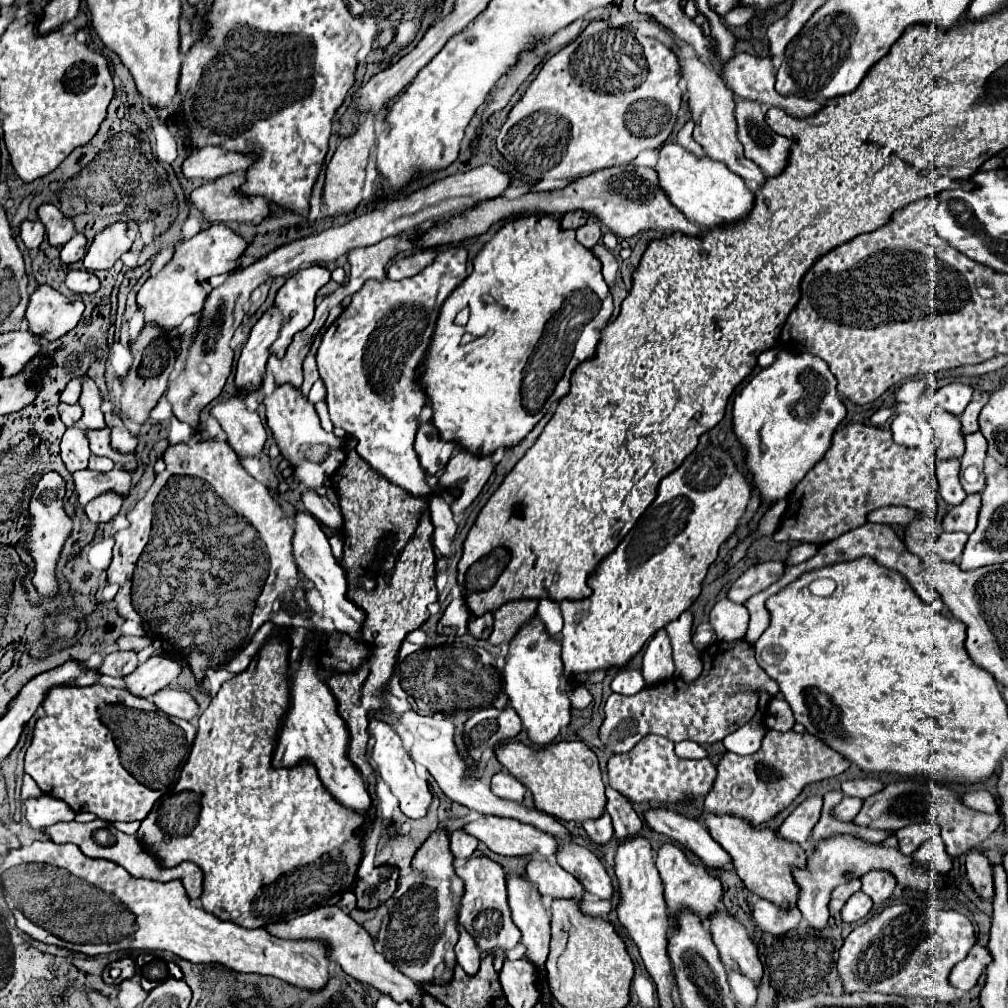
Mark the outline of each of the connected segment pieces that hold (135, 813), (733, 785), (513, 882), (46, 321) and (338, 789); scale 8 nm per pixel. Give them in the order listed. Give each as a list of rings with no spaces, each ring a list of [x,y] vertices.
[[[93,684],[85,688],[69,688],[69,686],[53,688],[49,690],[43,702],[47,716],[37,720],[31,746],[27,748],[25,772],[39,784],[43,794],[67,802],[69,808],[75,812],[91,812],[97,818],[103,818],[107,822],[143,820],[167,790],[157,788],[157,792],[153,792],[153,788],[145,788],[141,780],[133,780],[133,776],[125,772],[125,764],[121,764],[121,756],[117,756],[117,744],[113,744],[113,736],[109,736],[109,728],[101,724],[101,708],[105,708],[105,704],[125,704],[125,708],[145,708],[145,712],[149,712],[149,708],[157,708],[153,702],[133,696],[129,690],[105,688],[101,684]]]
[[[769,730],[759,752],[751,756],[739,756],[733,752],[723,754],[717,764],[717,778],[713,782],[713,788],[705,798],[705,808],[711,814],[731,814],[747,818],[759,826],[785,810],[807,784],[833,778],[845,772],[849,764],[849,760],[845,760],[839,752],[833,752],[833,748],[829,748],[825,742],[817,740],[809,732],[797,734],[795,730]]]
[[[507,872],[507,892],[509,892],[509,908],[511,908],[511,914],[513,914],[513,922],[523,934],[521,942],[527,946],[525,958],[531,960],[539,968],[541,996],[543,996],[545,1002],[549,1002],[549,994],[543,990],[543,986],[545,986],[545,960],[547,960],[549,940],[551,940],[551,916],[541,902],[541,894],[537,892],[537,888],[533,888],[533,884],[529,884],[527,878],[521,878],[519,874]]]
[[[39,286],[31,294],[25,318],[29,322],[31,334],[53,342],[77,326],[83,310],[85,304],[81,300],[69,302],[51,286]]]
[[[309,644],[299,668],[291,674],[291,708],[283,720],[279,730],[277,746],[273,752],[275,768],[289,768],[299,764],[301,760],[311,760],[329,792],[347,808],[365,812],[371,808],[371,798],[367,792],[367,784],[359,770],[347,758],[349,732],[345,722],[337,712],[337,702],[329,692],[327,684],[317,676],[315,670],[315,646]]]

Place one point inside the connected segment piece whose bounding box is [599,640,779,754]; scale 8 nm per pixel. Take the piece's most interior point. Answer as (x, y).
(725, 696)

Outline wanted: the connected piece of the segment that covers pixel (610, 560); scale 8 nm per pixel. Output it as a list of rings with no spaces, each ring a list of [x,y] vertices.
[[[705,446],[699,452],[691,452],[677,470],[673,470],[669,476],[665,476],[661,480],[661,484],[659,484],[657,498],[651,502],[651,506],[645,510],[645,514],[637,520],[639,526],[635,526],[621,540],[621,544],[599,564],[597,572],[593,572],[593,576],[589,576],[589,588],[593,590],[591,596],[589,598],[581,598],[581,600],[563,600],[561,602],[561,610],[563,610],[563,618],[565,618],[565,626],[563,626],[563,632],[561,632],[563,634],[561,646],[563,646],[565,674],[567,676],[573,676],[573,674],[579,674],[579,672],[593,672],[593,670],[611,668],[611,666],[625,666],[659,628],[663,628],[665,624],[669,624],[669,620],[679,618],[679,614],[683,614],[693,604],[693,600],[699,596],[701,582],[703,582],[703,578],[705,578],[711,562],[717,558],[721,544],[737,530],[737,524],[739,524],[741,516],[745,514],[745,508],[747,508],[749,500],[751,500],[751,484],[747,482],[745,474],[737,468],[737,462],[731,458],[731,454],[727,450],[723,450],[721,446]]]

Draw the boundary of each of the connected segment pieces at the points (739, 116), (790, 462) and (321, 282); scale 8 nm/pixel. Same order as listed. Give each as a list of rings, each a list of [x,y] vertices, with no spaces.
[[[737,100],[735,120],[737,138],[745,148],[745,156],[753,160],[765,172],[765,176],[781,174],[793,142],[779,136],[765,124],[763,106],[753,100]]]
[[[779,350],[775,362],[735,396],[733,430],[747,448],[747,468],[753,472],[753,484],[763,500],[787,498],[795,484],[829,450],[835,428],[847,416],[835,386],[835,376],[819,356]]]
[[[309,266],[299,270],[299,274],[295,278],[289,278],[277,292],[275,296],[275,304],[259,318],[259,322],[253,326],[249,340],[245,342],[239,362],[237,362],[237,376],[235,376],[235,384],[239,390],[245,390],[247,384],[253,384],[253,388],[257,390],[261,384],[261,376],[265,372],[265,364],[267,358],[271,354],[277,354],[279,358],[283,358],[287,346],[291,344],[291,338],[307,328],[307,324],[313,320],[313,312],[315,312],[315,294],[319,292],[319,288],[323,288],[327,282],[331,280],[331,272],[321,266]]]

